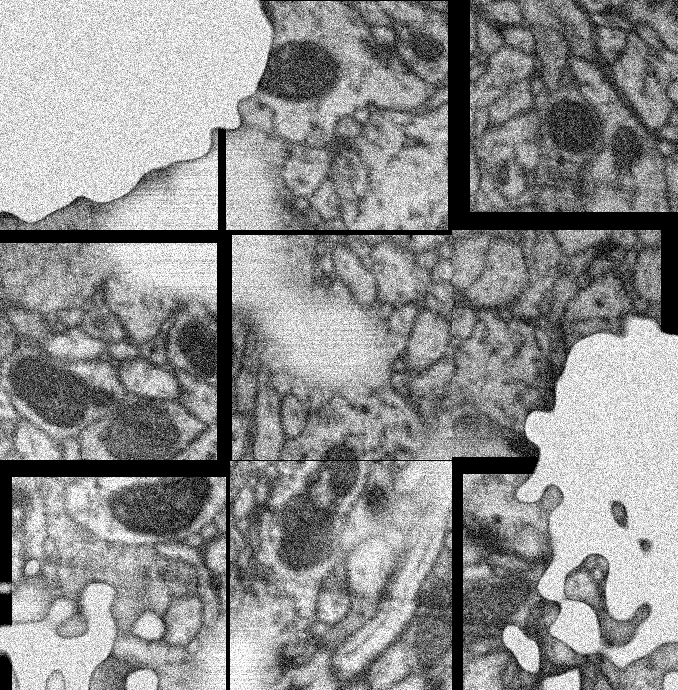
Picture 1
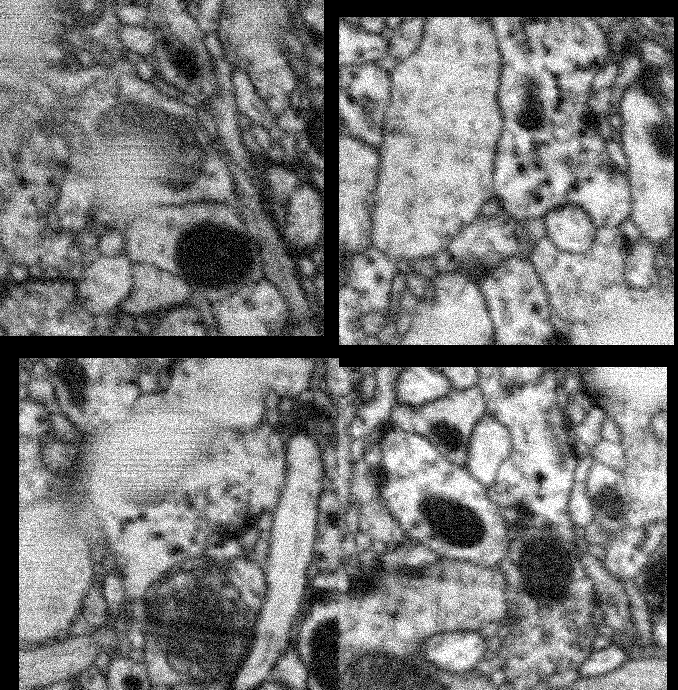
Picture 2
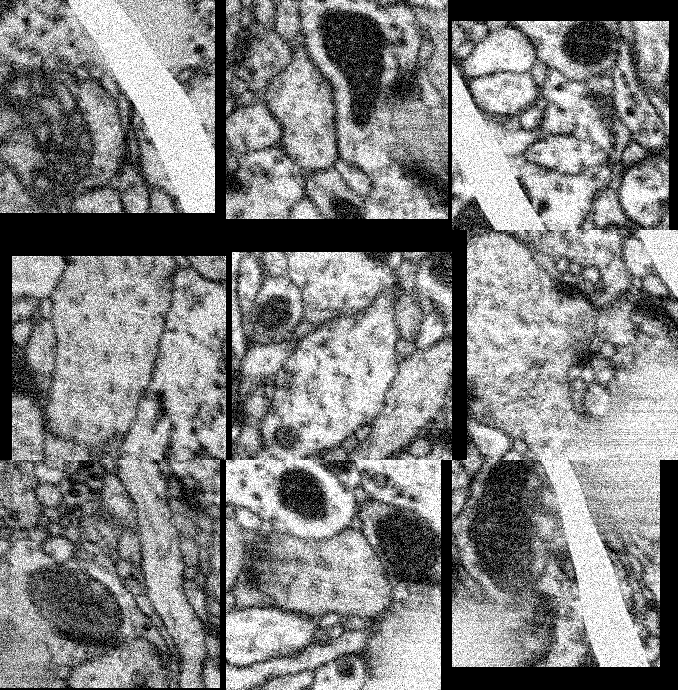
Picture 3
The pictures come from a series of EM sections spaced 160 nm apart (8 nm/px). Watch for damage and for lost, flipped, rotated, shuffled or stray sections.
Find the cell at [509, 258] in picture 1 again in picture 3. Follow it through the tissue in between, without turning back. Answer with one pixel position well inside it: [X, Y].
[503, 93]

